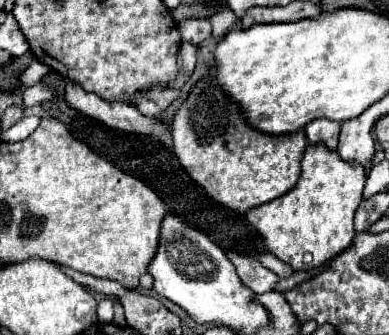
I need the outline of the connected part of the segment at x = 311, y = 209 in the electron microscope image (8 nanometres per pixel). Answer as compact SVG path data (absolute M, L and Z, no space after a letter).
M308 144L296 186L284 196L252 208L246 218L262 234L266 248L294 270L310 270L334 258L354 238L354 210L362 200L364 168L342 160L326 144Z

